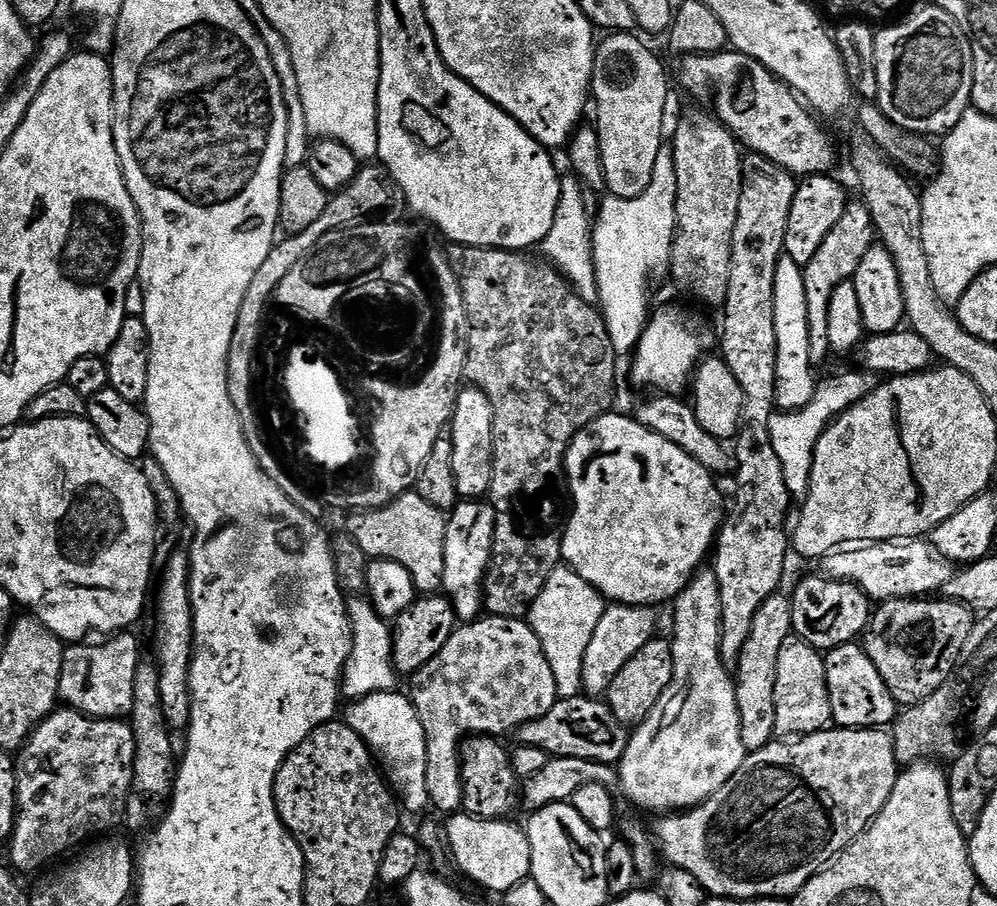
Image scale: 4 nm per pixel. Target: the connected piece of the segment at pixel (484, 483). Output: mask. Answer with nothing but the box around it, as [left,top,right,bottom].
[450,386,494,498]

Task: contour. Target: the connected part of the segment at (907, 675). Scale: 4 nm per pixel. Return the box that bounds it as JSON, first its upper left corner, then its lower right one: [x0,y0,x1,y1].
[862,600,973,705]

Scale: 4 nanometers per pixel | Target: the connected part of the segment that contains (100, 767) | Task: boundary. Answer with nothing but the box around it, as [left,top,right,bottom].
[10,710,136,873]

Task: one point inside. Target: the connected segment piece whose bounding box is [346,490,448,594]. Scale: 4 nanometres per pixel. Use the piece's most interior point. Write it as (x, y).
(408, 530)

